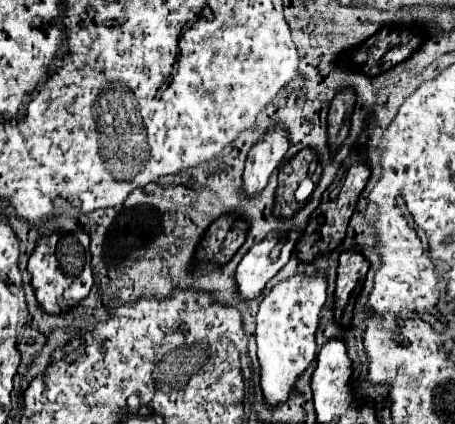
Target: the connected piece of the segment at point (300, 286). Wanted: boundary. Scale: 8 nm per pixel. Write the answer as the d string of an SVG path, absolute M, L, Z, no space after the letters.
M325 274L293 276L279 282L263 300L257 312L257 356L261 364L261 390L267 408L283 406L295 392L295 382L307 370L317 354L315 330L319 324L319 312L325 304Z

